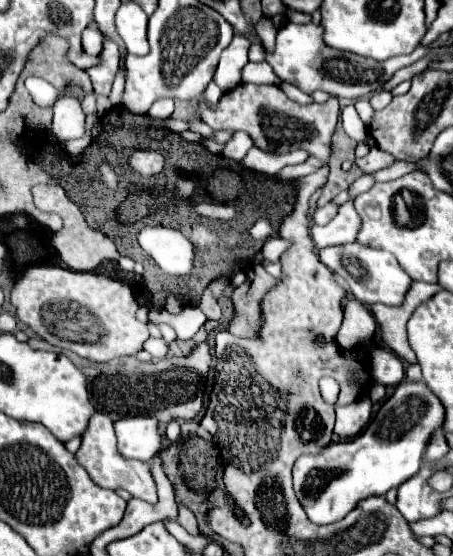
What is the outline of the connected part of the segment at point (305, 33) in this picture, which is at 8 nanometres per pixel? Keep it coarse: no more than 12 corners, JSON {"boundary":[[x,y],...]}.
{"boundary":[[322,24],[280,26],[264,60],[312,94],[362,98],[434,48],[384,62],[334,50]]}

